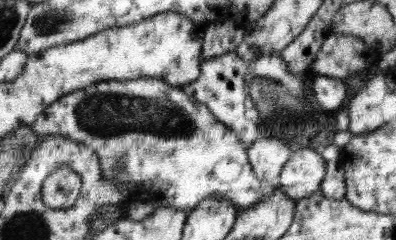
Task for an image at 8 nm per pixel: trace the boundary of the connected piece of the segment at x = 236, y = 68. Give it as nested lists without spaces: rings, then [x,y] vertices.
[[[237,51],[201,60],[200,77],[183,87],[184,91],[195,100],[205,104],[209,111],[221,122],[235,131],[248,145],[257,141],[258,128],[251,120],[245,118],[245,77],[248,71],[248,57]]]

